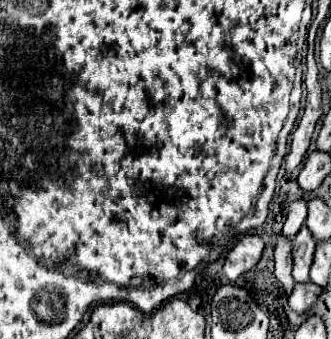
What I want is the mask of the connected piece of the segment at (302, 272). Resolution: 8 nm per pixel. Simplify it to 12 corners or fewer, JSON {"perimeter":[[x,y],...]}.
{"perimeter":[[303,226],[293,246],[293,278],[309,282],[315,240]]}

